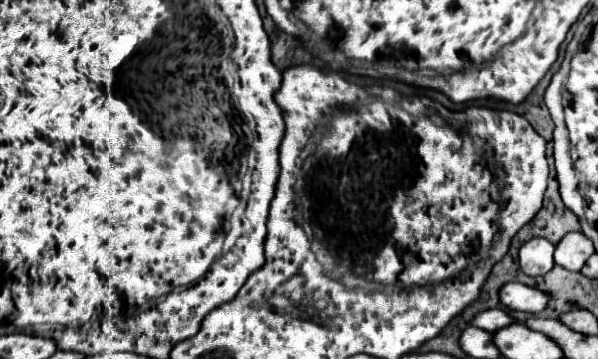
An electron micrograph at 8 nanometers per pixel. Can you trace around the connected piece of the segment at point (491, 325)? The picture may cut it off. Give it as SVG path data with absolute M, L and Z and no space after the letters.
M488 309L488 311L482 311L474 317L472 325L480 327L480 329L486 329L486 331L498 331L498 329L504 329L508 325L516 323L514 317L510 317L504 309Z

